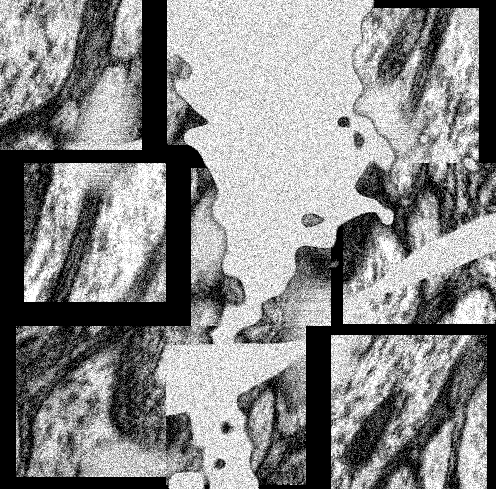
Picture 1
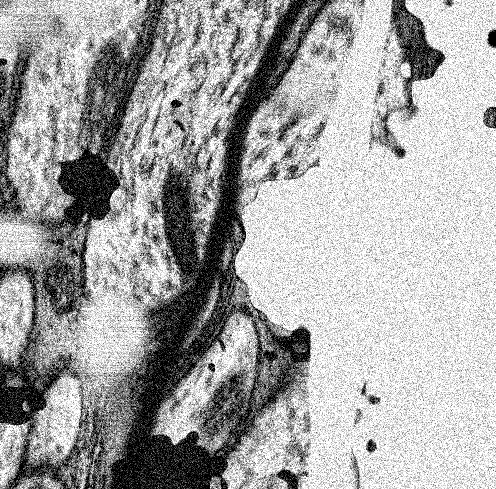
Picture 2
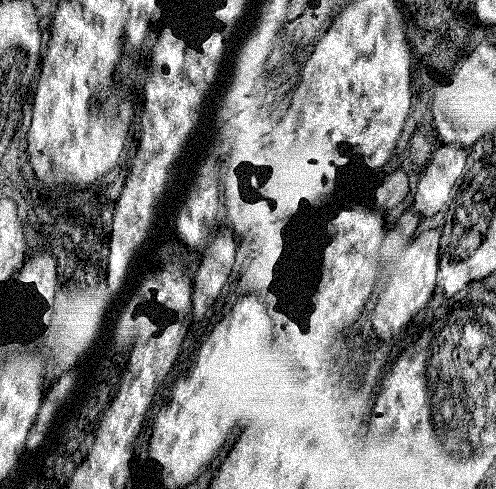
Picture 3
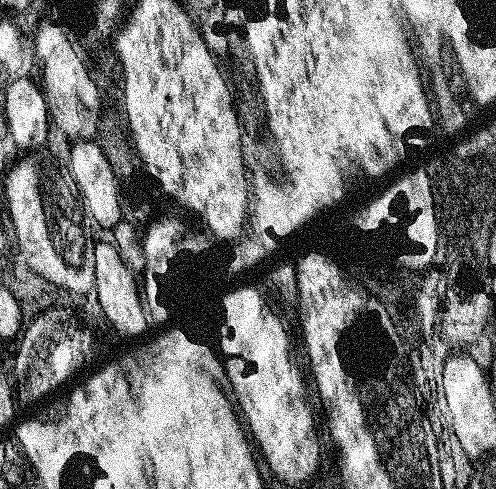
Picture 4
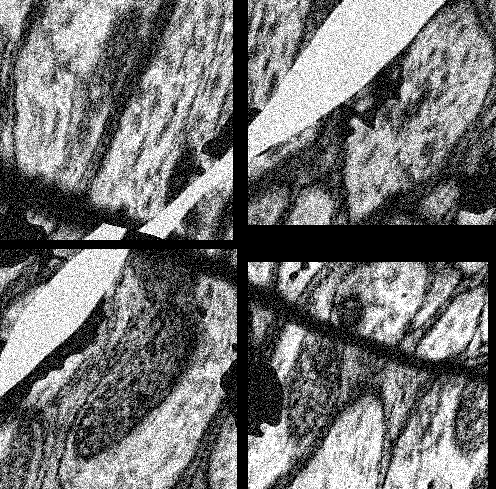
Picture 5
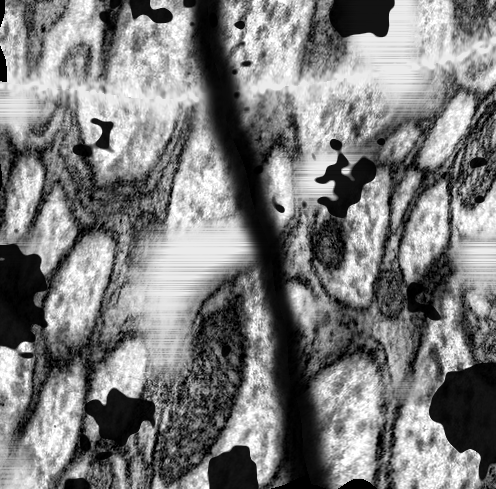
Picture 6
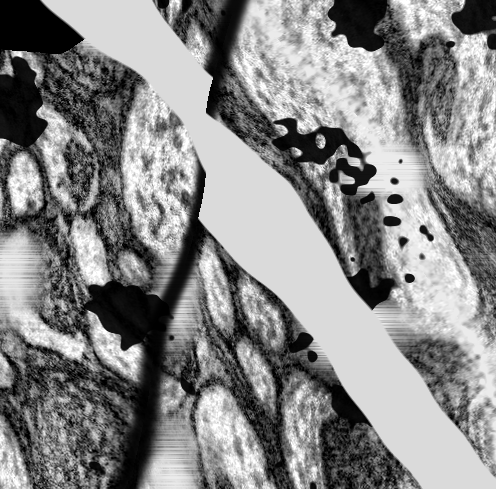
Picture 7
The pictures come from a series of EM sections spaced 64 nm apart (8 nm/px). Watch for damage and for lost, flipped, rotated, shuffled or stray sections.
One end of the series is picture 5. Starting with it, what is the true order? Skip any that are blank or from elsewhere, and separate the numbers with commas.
5, 6, 2, 7, 3, 4, 1

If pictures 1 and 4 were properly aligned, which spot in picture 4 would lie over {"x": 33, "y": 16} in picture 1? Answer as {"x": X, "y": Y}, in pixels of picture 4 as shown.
{"x": 179, "y": 85}

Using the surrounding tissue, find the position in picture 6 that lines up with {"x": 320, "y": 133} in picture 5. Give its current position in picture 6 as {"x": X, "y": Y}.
{"x": 262, "y": 116}

